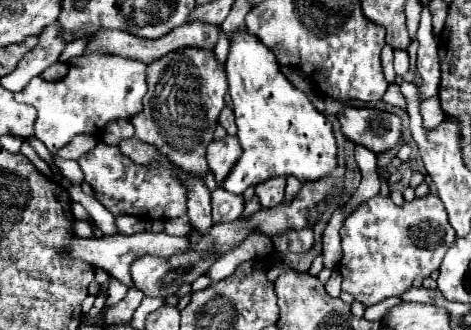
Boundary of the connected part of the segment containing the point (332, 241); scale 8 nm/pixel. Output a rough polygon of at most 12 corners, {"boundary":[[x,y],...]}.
{"boundary":[[338,209],[324,231],[322,251],[324,267],[340,265],[340,225],[342,209]]}

